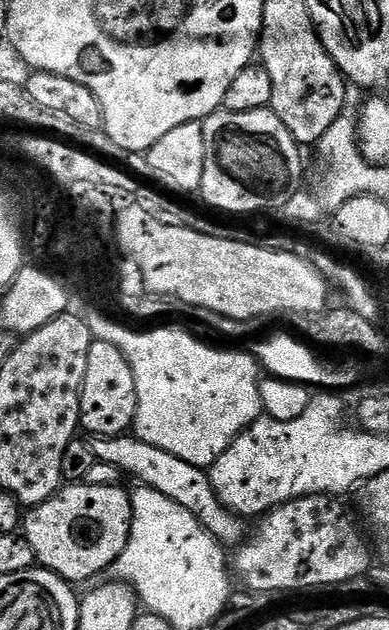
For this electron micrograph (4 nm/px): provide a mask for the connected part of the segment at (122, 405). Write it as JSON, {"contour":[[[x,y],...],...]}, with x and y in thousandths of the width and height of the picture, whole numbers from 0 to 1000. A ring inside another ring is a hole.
{"contour":[[[242,540],[234,557],[224,557],[224,595],[213,602],[208,622],[208,671],[206,679],[239,694],[306,694],[334,686],[352,657],[352,629],[347,627],[347,595],[337,595],[337,576],[296,551],[272,541]]]}

